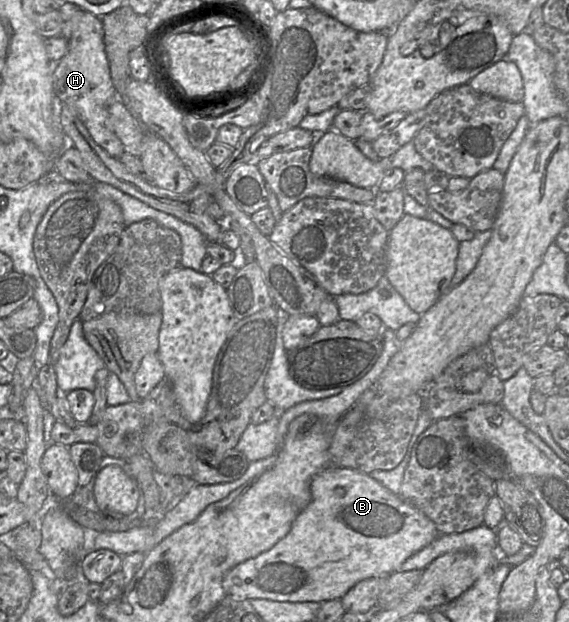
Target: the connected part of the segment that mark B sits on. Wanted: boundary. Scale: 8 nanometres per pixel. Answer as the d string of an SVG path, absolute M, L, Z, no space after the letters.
M328 467L316 474L310 484L311 501L297 515L289 533L271 549L248 559L223 577L222 586L236 600L268 599L280 602L340 600L355 584L372 577L399 571L403 562L441 535L421 511L392 493L369 474L357 470Z

